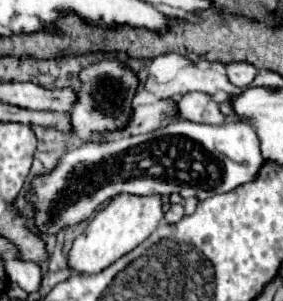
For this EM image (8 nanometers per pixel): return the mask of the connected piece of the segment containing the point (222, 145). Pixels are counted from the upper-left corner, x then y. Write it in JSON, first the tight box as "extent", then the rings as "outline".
{"extent":[27,120,261,236],"outline":[[[177,120],[149,134],[115,138],[101,144],[87,142],[67,150],[53,172],[35,178],[33,192],[27,198],[35,204],[33,224],[37,232],[47,236],[57,234],[59,228],[83,222],[99,204],[125,192],[137,196],[169,196],[179,192],[183,198],[197,196],[205,200],[251,182],[261,166],[259,138],[251,124],[227,122],[211,126]]]}

